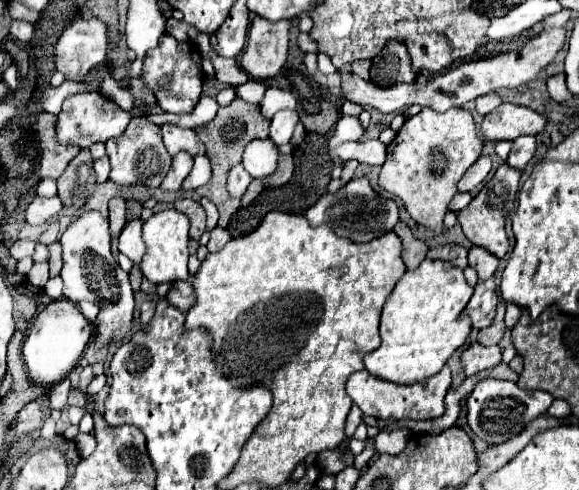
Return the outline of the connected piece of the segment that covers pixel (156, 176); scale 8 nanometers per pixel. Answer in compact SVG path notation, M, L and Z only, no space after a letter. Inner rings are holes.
M143 113L135 115L131 119L131 123L127 125L127 129L125 129L125 133L121 137L111 139L105 145L107 145L107 153L111 157L109 179L113 183L117 183L117 185L143 183L147 187L159 187L161 185L163 177L165 177L165 171L169 169L167 161L171 161L171 155L165 149L160 126L147 121L147 117ZM155 161L161 161L161 163L155 163ZM159 167L163 167L163 169L159 169Z

